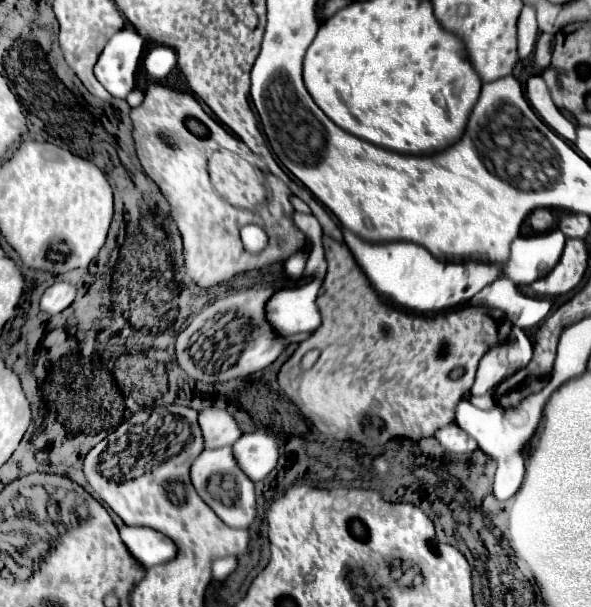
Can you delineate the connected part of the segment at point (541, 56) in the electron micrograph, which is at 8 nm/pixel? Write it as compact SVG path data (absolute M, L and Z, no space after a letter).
M541 34L537 40L537 50L535 50L535 72L533 74L541 74L551 60L551 44L553 44L553 36L551 34Z

